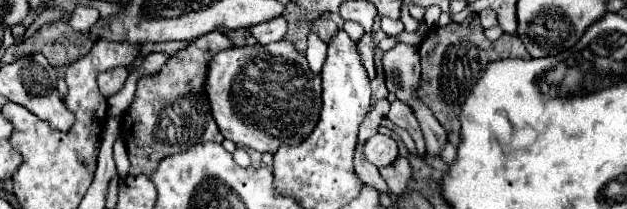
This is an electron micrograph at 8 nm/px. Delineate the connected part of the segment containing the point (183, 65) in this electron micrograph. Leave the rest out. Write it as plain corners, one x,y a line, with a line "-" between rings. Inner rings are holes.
207,33
173,55
159,73
145,75
137,81
137,91
131,107
125,113
125,123
121,119
121,139
125,141
131,161
129,175
149,177
157,169
157,163
173,153
183,153
185,149
203,141
223,141
217,123
209,113
203,81
205,63
209,57
229,47
233,47
233,43
223,33

